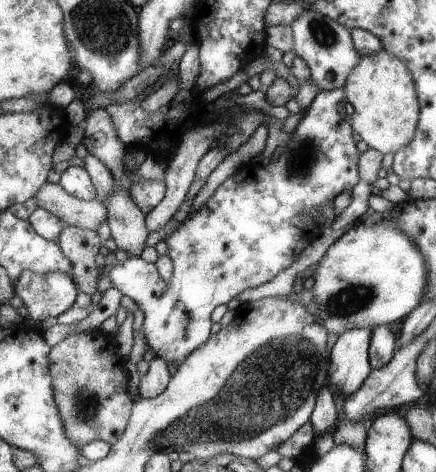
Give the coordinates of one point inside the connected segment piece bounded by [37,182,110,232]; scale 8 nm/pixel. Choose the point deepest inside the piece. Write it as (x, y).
(89, 215)

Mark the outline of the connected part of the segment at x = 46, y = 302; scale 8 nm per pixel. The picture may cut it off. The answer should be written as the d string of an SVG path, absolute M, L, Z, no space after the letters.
M28 270L15 286L16 292L30 308L27 320L44 322L50 317L62 316L73 308L80 296L79 286L72 276L64 272L38 274Z

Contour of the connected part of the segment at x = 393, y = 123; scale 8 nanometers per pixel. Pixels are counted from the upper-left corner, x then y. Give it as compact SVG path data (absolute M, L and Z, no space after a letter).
M385 49L361 56L342 88L348 103L354 106L354 114L350 116L352 128L369 149L378 150L382 155L394 154L412 143L419 127L420 105L415 78L404 61Z

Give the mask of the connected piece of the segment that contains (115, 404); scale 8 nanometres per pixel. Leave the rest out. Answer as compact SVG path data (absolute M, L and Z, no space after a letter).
M100 328L68 334L52 348L50 360L56 400L70 440L80 450L94 441L106 441L113 446L119 443L128 431L134 410L126 376L129 360L120 354L117 336L105 334Z

